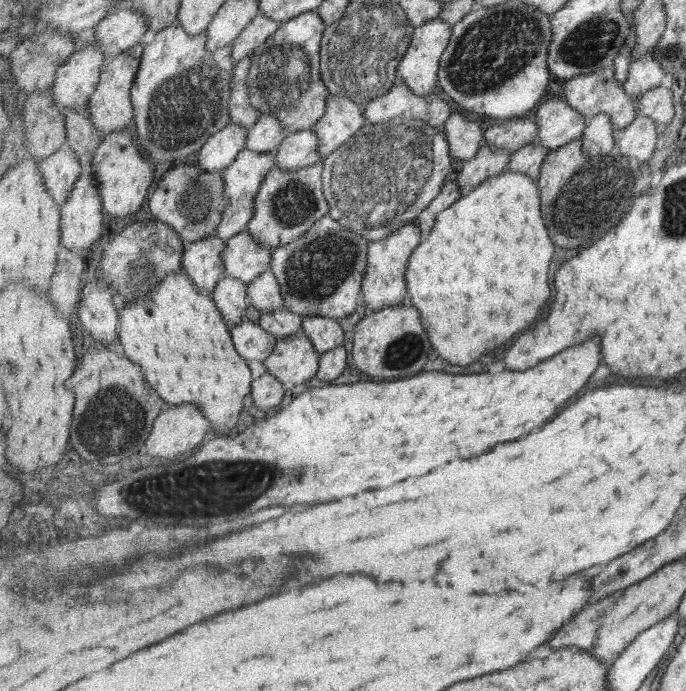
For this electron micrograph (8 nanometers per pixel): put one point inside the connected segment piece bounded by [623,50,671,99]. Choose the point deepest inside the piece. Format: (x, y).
(646, 73)

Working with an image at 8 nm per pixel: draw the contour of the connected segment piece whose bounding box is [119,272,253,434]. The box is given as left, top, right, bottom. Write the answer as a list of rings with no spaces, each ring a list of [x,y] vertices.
[[[184,272],[167,276],[163,284],[157,284],[153,302],[155,304],[145,304],[145,301],[137,300],[133,308],[127,306],[125,312],[119,312],[119,340],[125,348],[125,354],[133,362],[143,366],[145,378],[149,380],[149,384],[153,384],[153,388],[157,388],[157,394],[165,402],[175,406],[181,406],[183,402],[195,402],[217,432],[225,434],[233,430],[239,424],[241,412],[245,408],[245,398],[252,394],[253,377],[247,366],[247,359],[236,349],[231,328],[217,308],[217,302],[212,296],[201,294],[195,282]]]

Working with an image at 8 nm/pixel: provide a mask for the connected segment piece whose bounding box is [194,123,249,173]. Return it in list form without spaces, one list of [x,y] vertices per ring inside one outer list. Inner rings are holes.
[[[231,123],[223,131],[211,136],[205,146],[195,154],[198,168],[207,173],[223,172],[241,151],[245,150],[249,128]]]

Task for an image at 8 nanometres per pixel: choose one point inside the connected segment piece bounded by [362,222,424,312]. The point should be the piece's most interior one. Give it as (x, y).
(385, 284)

